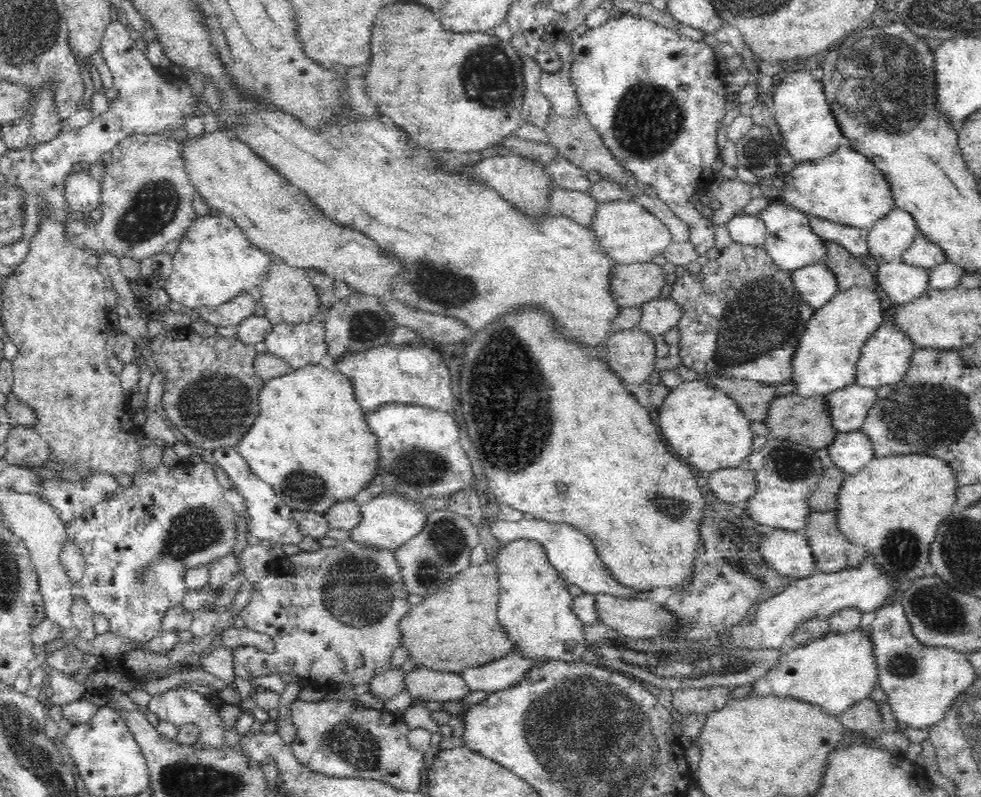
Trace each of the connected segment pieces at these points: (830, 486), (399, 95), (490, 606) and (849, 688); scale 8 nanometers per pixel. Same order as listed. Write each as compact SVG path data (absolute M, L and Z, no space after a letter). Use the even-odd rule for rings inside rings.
M826 448L818 449L826 472L824 478L820 480L818 490L811 496L812 507L816 511L838 511L840 508L840 490L846 482L846 474L842 468L836 466Z
M390 4L384 10L380 10L380 14L378 14L378 18L374 22L372 58L370 58L368 70L364 74L364 78L366 78L364 92L378 106L380 114L388 116L396 126L400 126L410 136L410 140L414 140L416 144L428 148L428 152L448 156L473 156L482 150L486 150L486 148L492 148L500 144L518 130L521 122L520 111L527 90L522 74L522 65L520 52L515 47L512 47L510 43L499 39L492 33L448 34L442 28L442 24L438 22L434 12L430 12L430 10L422 8L422 6L416 6L416 4Z
M496 556L483 564L470 565L458 577L442 585L436 592L429 594L425 600L412 606L408 616L400 622L400 629L404 633L402 645L408 648L410 658L418 666L426 666L438 670L462 671L472 667L480 667L494 662L503 656L518 651L516 639L511 637L508 629L499 619L500 577Z
M858 627L850 632L832 633L812 639L808 644L791 647L772 674L754 684L754 695L792 695L816 703L831 715L844 714L860 700L882 688L880 665L872 630Z

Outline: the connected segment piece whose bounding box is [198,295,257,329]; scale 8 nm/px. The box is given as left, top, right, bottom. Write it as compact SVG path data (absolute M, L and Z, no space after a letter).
M243 295L219 308L203 307L198 312L198 317L215 327L227 329L232 326L238 329L248 318L255 316L256 305L256 300L250 295Z

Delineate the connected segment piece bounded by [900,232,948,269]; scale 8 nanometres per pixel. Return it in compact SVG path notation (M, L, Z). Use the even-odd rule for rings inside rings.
M920 232L900 259L914 266L925 266L932 269L948 261L948 253L940 243Z

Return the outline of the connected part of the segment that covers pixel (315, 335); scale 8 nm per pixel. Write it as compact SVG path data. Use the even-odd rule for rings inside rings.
M329 307L321 308L320 318L308 325L276 325L272 335L265 341L267 352L286 360L292 370L301 370L309 365L319 365L322 358L328 354L328 347L324 343L325 318Z

